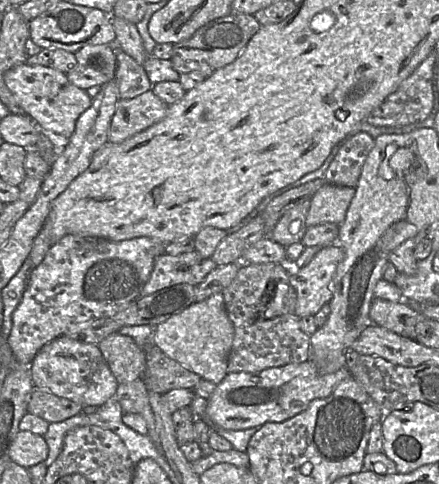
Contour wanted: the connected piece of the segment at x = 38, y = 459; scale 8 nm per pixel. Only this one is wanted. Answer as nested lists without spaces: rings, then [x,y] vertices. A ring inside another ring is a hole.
[[[19,430],[9,446],[10,459],[25,468],[44,462],[48,451],[43,436],[23,430]]]

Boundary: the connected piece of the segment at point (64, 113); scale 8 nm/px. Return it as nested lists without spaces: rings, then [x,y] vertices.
[[[17,65],[5,72],[4,82],[23,112],[58,141],[71,137],[78,118],[92,103],[86,90],[73,85],[65,73],[41,65]]]

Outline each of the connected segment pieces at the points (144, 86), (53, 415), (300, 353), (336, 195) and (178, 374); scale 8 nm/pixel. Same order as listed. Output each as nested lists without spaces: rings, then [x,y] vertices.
[[[117,43],[112,46],[116,55],[114,79],[118,84],[119,98],[131,99],[151,90],[153,84],[150,82],[143,65],[138,64]]]
[[[34,388],[27,405],[27,412],[48,423],[65,421],[83,412],[84,407],[72,400],[56,396],[48,391]]]
[[[279,263],[242,264],[233,281],[221,291],[234,328],[227,362],[228,373],[256,373],[268,368],[310,360],[310,336],[301,329],[300,318],[295,315],[296,293],[290,284],[290,276],[291,270]]]
[[[323,185],[312,197],[306,216],[307,228],[324,223],[341,225],[355,195],[355,188]]]
[[[155,345],[149,348],[143,380],[149,391],[164,395],[173,389],[191,389],[202,379],[175,360],[165,355]]]

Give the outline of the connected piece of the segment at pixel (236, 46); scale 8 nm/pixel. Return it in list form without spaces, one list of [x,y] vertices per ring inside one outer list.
[[[239,12],[214,19],[199,28],[189,39],[173,45],[171,62],[173,68],[180,75],[199,72],[205,78],[216,70],[235,61],[243,52],[249,40],[256,34],[261,25],[254,15]]]

